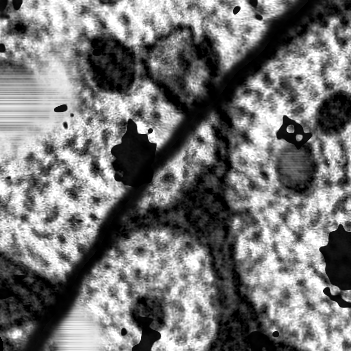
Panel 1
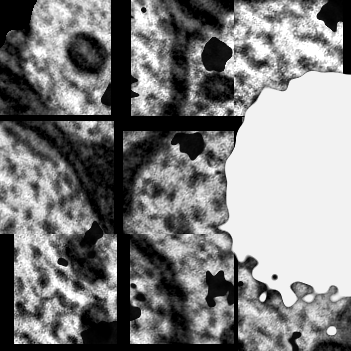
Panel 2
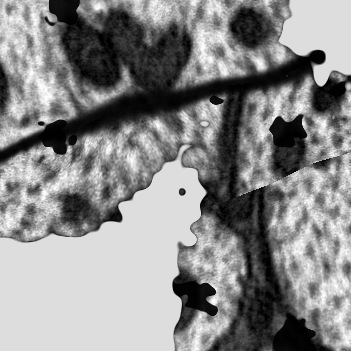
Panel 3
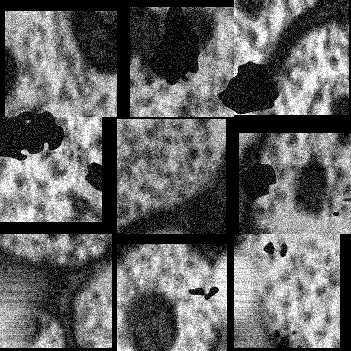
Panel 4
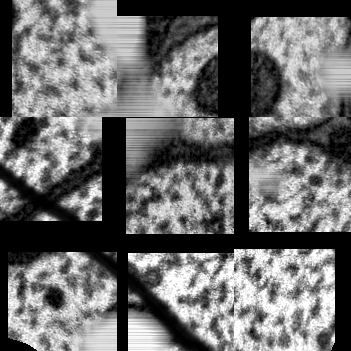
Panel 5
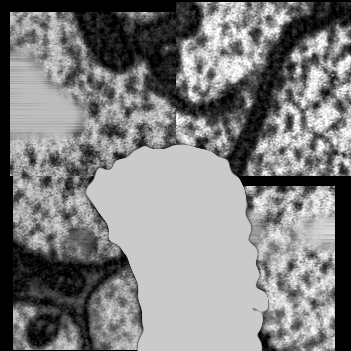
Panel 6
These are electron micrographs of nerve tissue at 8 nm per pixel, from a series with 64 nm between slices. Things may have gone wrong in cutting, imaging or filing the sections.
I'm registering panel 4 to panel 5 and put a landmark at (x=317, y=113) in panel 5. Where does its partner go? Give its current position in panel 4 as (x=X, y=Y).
(x=92, y=311)

